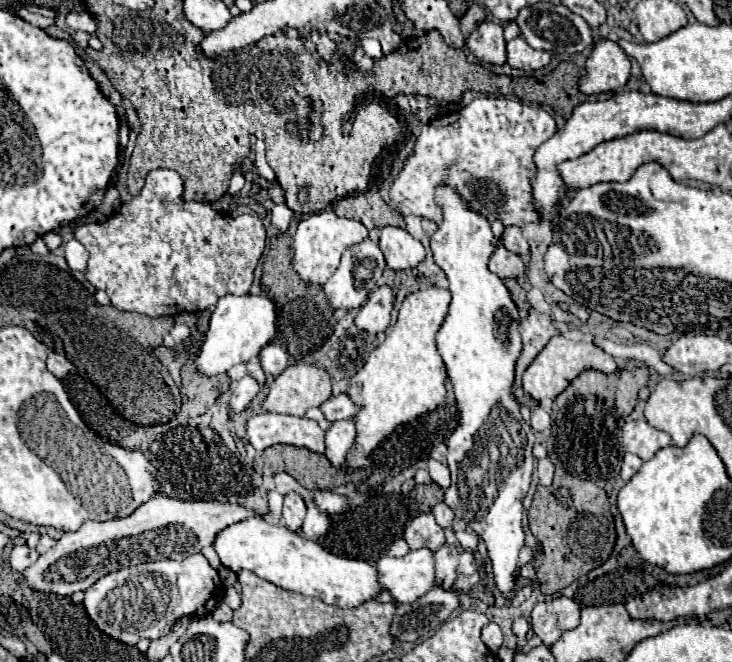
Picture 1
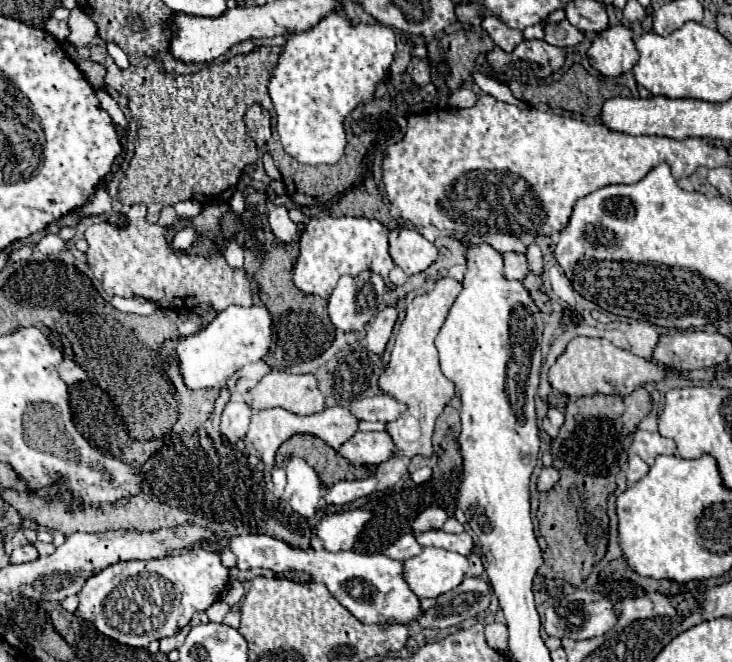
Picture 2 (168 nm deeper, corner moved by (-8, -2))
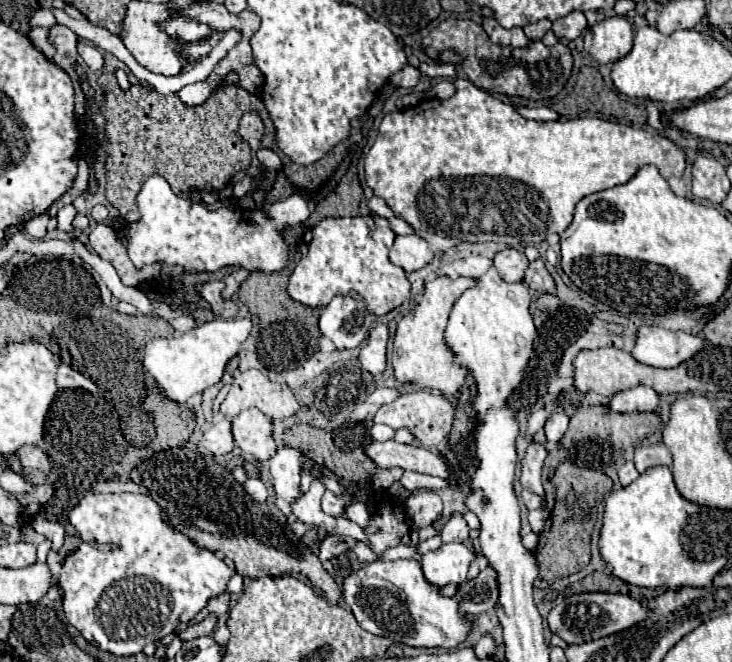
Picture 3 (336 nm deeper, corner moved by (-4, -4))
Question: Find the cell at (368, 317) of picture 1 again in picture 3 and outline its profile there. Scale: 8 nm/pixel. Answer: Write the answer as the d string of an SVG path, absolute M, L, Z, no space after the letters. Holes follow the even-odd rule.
M380 323L370 331L366 345L360 349L360 363L370 375L380 375L386 369L386 343L388 343L388 325Z

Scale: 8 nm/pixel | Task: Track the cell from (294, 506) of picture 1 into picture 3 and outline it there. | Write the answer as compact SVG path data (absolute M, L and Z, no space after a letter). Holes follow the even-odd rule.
M280 443L270 459L270 473L274 477L274 489L278 497L292 503L300 497L300 463L302 453L294 447Z

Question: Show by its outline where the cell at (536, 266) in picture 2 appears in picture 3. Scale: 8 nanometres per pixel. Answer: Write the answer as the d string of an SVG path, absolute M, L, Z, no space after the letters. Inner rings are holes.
M536 259L534 263L530 263L530 267L526 271L526 277L524 277L524 283L538 293L550 293L550 291L556 289L556 283L554 283L552 275L548 273L542 259Z

